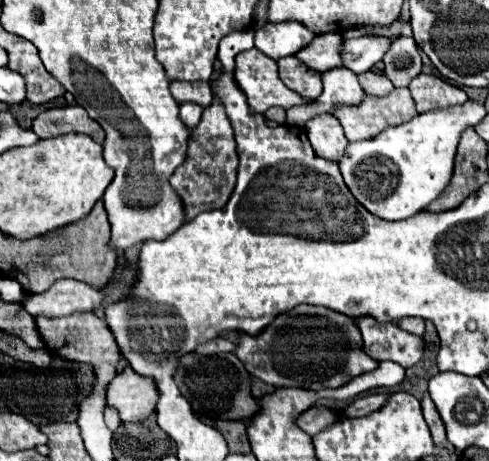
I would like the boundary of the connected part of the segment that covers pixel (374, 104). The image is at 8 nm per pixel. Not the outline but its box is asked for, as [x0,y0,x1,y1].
[336,88,416,142]

